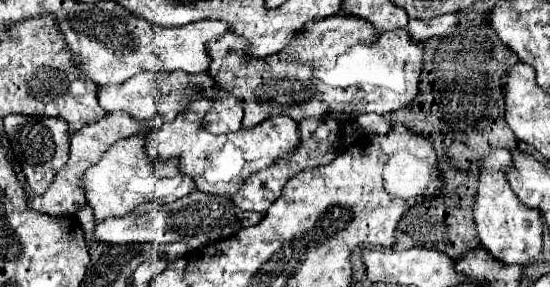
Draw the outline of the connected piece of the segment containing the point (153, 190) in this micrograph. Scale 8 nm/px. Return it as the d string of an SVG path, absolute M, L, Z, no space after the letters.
M133 135L111 145L97 165L89 167L81 179L81 187L85 189L87 203L91 205L95 219L103 221L107 217L123 217L129 215L139 203L171 203L195 191L195 183L191 177L183 175L177 169L177 161L171 159L167 163L155 163L145 155L145 137Z

